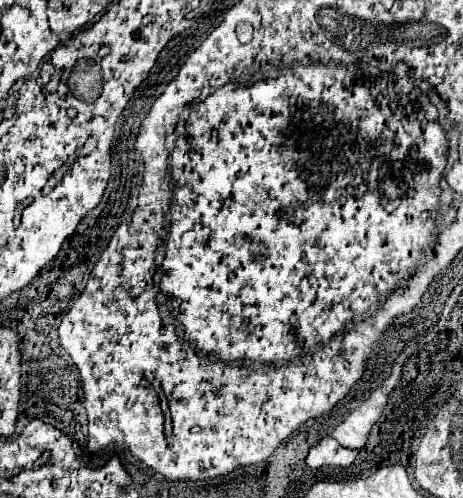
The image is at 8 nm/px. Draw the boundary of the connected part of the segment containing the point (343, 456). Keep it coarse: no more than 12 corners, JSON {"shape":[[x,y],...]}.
{"shape":[[323,438],[307,454],[311,468],[349,466],[359,450]]}

